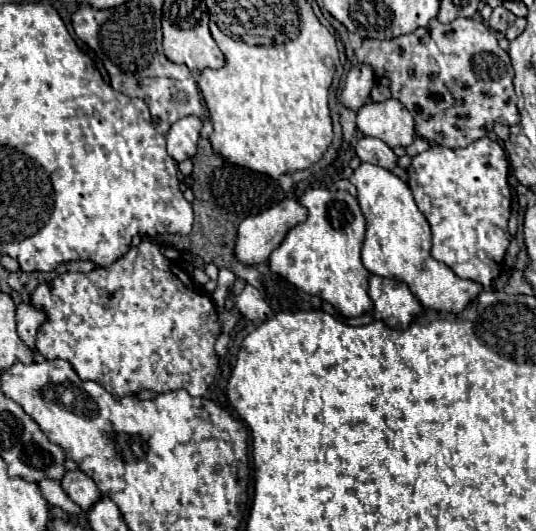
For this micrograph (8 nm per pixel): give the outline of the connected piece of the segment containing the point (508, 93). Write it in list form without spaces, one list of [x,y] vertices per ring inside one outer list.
[[[459,17],[443,25],[431,19],[415,33],[391,41],[365,39],[355,57],[359,63],[373,67],[379,83],[391,87],[391,97],[413,113],[419,135],[429,143],[465,147],[493,131],[495,123],[519,123],[511,59],[499,47],[493,29],[483,21]]]

